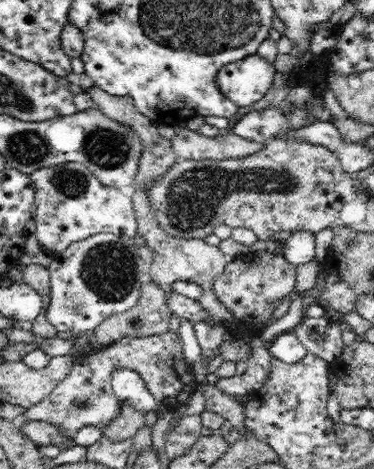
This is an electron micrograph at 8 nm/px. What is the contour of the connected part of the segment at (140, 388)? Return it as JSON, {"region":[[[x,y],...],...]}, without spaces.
{"region":[[[115,369],[113,372],[111,382],[115,397],[135,406],[145,415],[149,411],[156,411],[158,417],[162,404],[149,392],[143,378],[132,369]]]}

